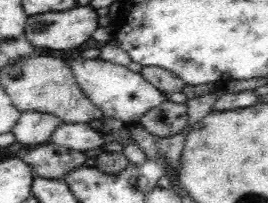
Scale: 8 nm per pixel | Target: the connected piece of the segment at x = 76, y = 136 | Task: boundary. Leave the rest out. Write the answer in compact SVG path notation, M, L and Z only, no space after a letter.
M60 123L60 127L50 137L52 144L78 151L86 152L96 148L105 147L106 139L100 130L93 129L90 124Z

